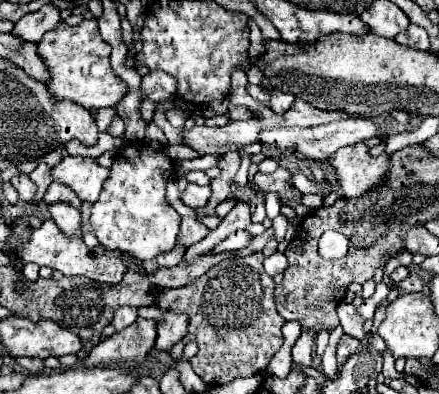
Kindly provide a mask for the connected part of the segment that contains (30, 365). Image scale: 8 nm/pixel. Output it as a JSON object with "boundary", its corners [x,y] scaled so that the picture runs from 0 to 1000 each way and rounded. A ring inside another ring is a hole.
{"boundary":[[[50,906],[50,911],[36,911],[36,921],[41,926],[50,926],[64,947],[73,947],[73,952],[91,952],[91,947],[100,947],[100,916],[96,911],[64,911],[64,906]]]}

